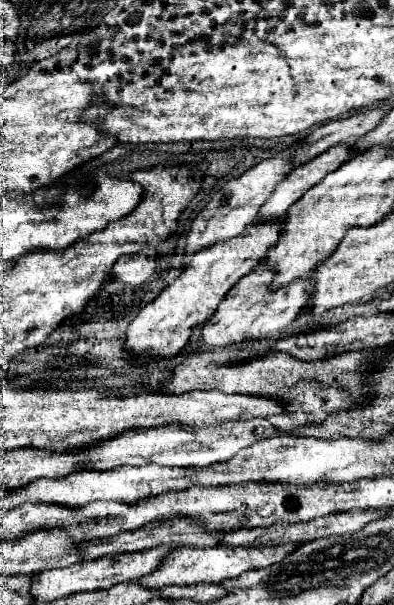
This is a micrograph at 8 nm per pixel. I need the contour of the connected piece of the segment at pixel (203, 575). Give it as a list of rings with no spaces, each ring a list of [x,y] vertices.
[[[218,545],[212,549],[192,549],[192,547],[180,547],[174,553],[166,555],[164,563],[160,569],[150,573],[148,577],[142,577],[142,585],[150,589],[162,589],[166,585],[198,585],[198,583],[220,583],[224,579],[232,579],[242,575],[244,571],[254,571],[254,569],[264,569],[270,565],[276,565],[284,557],[288,557],[298,545],[280,545],[280,547],[266,547],[266,549],[234,549],[228,545]]]

